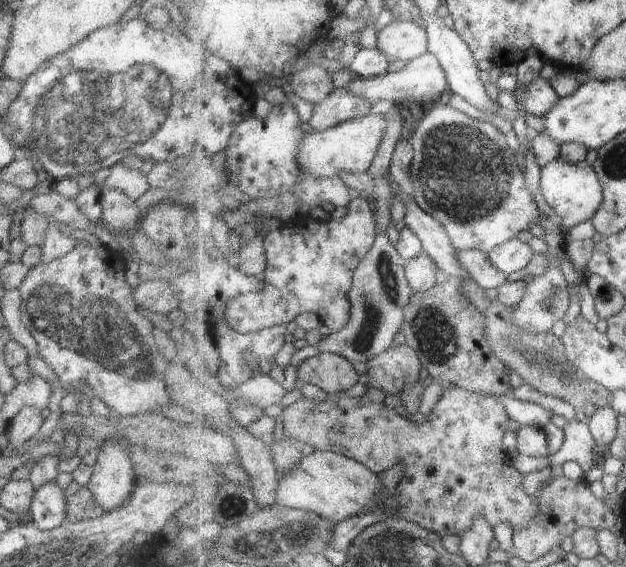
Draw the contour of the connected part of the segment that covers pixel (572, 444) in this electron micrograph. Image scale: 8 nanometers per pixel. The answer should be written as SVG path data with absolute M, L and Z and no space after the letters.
M586 421L568 422L563 428L565 441L562 448L550 457L551 464L565 464L569 460L581 465L584 472L589 472L596 466L595 453L599 450L597 439Z

